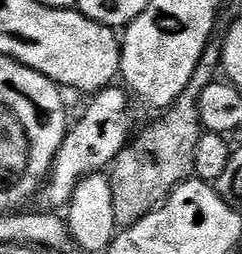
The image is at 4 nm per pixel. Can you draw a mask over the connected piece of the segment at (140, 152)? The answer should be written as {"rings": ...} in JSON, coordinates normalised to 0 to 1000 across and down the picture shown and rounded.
{"rings":[[[876,161],[851,177],[773,346],[715,417],[649,465],[661,472],[579,508],[459,646],[446,701],[463,728],[463,811],[500,898],[587,866],[612,835],[665,811],[740,724],[802,689],[810,587],[843,528],[826,476],[826,370],[897,315],[917,224],[921,165]]]}

